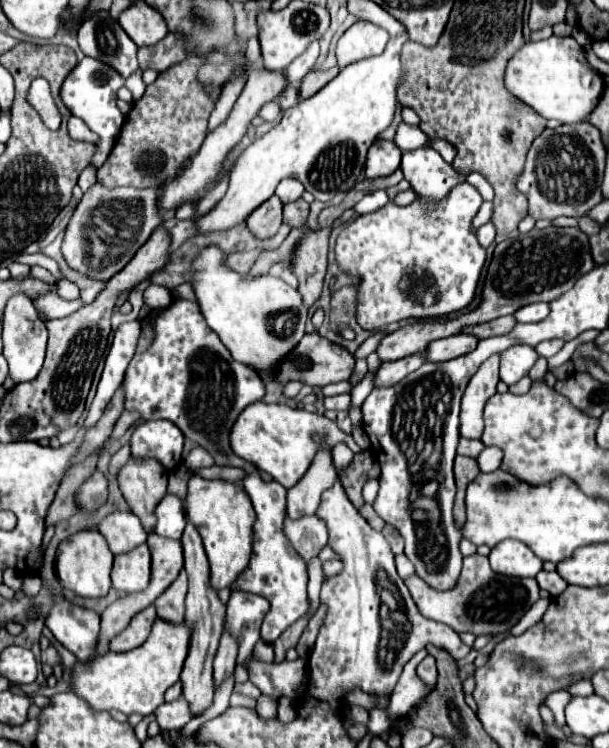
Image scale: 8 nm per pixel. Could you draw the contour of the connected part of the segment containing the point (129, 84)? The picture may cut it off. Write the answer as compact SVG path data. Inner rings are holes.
M137 69L137 71L135 71L131 77L127 77L127 81L125 81L125 87L133 93L133 101L137 101L137 99L145 93L145 87L147 87L147 85L143 83L143 79L141 79L141 73L143 73L143 71Z

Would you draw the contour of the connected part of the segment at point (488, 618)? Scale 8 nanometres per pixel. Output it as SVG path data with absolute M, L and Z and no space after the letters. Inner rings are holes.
M483 555L465 557L459 581L449 591L437 591L429 583L425 583L419 575L409 575L405 585L419 609L427 619L449 625L453 631L463 633L469 631L473 635L503 635L509 633L513 625L531 609L531 605L539 599L539 585L535 579L521 577L503 577L493 573L489 567L489 559Z

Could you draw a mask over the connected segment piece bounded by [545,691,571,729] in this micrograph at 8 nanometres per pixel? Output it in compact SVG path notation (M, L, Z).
M553 691L547 695L545 699L545 705L553 711L553 717L555 717L555 725L559 729L565 727L565 717L563 717L563 707L567 705L567 699L571 699L571 695L567 691Z

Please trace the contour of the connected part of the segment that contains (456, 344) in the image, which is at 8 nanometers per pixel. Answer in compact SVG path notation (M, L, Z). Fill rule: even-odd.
M457 333L445 339L437 339L433 343L427 345L425 349L425 363L443 363L443 361L451 361L455 357L467 355L477 347L477 337L473 335L465 335L465 333Z

